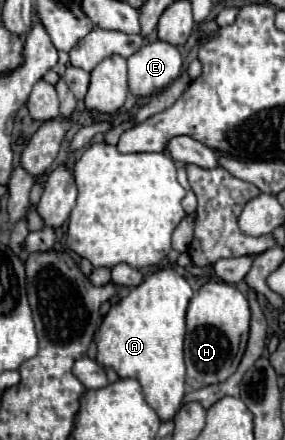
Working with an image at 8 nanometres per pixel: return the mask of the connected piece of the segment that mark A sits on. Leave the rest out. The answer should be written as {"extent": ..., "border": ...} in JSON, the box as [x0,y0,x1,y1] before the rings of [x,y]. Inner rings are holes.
{"extent":[95,268,193,420],"border":[[[173,268],[157,270],[151,276],[147,276],[139,286],[135,286],[123,300],[119,300],[117,306],[111,306],[109,314],[103,318],[103,324],[95,336],[95,344],[99,350],[97,362],[103,364],[105,368],[113,368],[119,374],[119,378],[139,380],[149,406],[159,414],[161,420],[171,420],[185,396],[185,316],[191,296],[193,290],[181,274],[177,274]]]}

